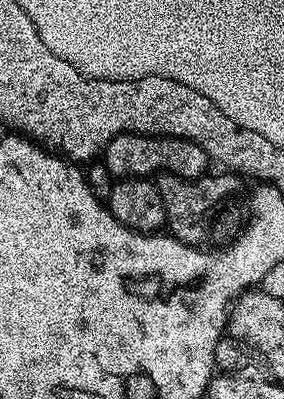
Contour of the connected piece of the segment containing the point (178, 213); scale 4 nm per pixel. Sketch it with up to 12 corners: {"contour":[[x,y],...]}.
{"contour":[[155,176],[166,227],[192,247],[237,234],[241,176]]}

